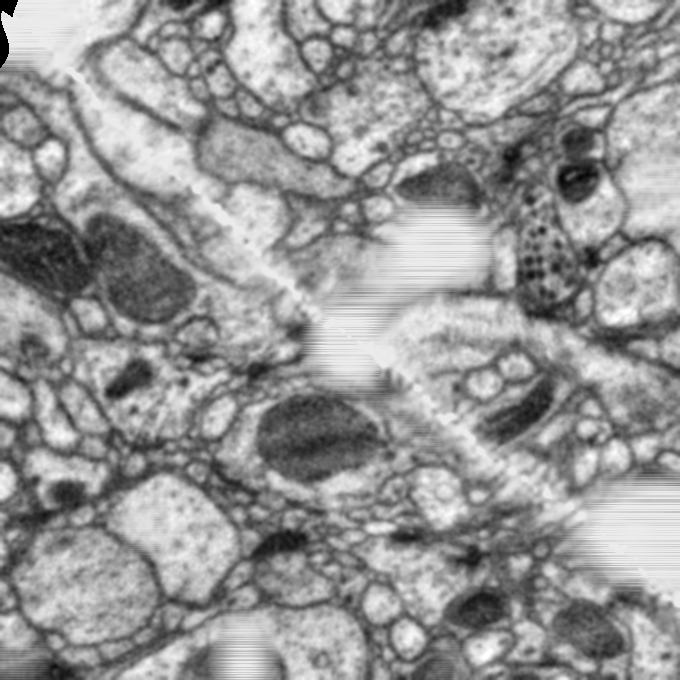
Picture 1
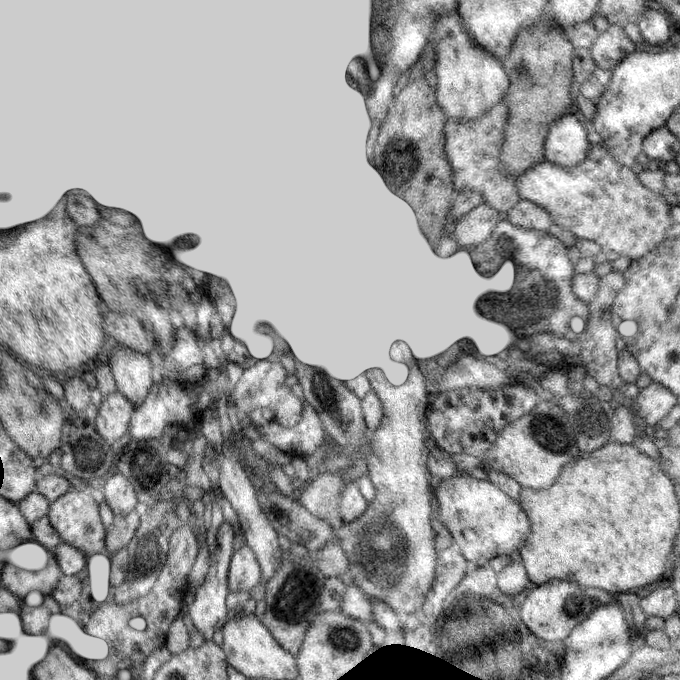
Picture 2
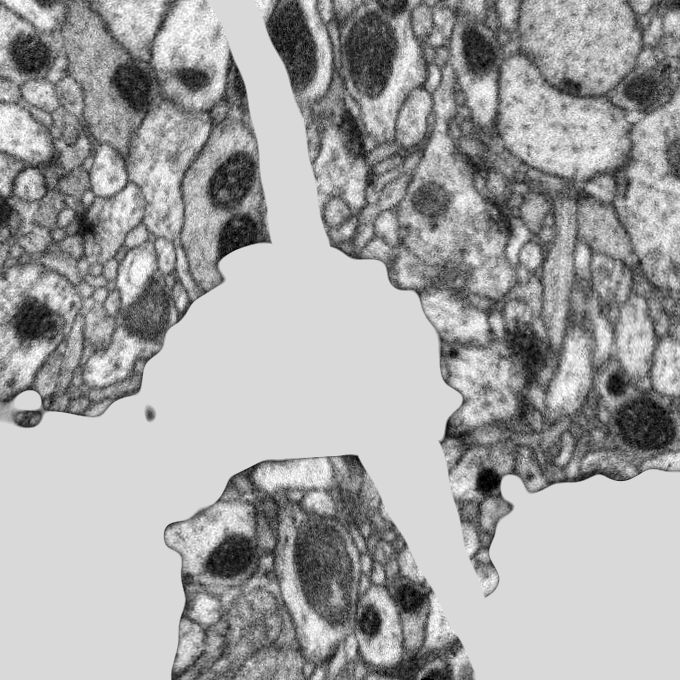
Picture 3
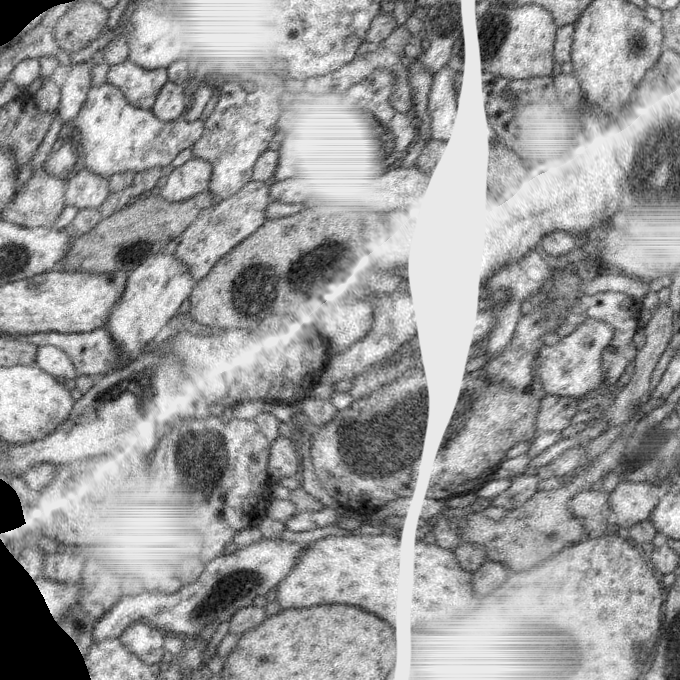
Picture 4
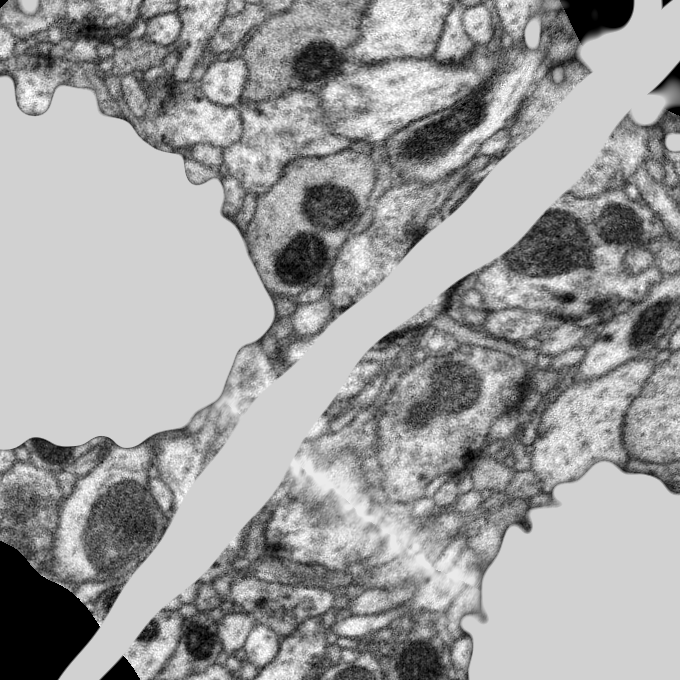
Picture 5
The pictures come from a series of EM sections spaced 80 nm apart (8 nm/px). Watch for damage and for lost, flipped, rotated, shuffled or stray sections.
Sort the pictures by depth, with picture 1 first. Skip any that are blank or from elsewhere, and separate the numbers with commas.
1, 2, 4, 5, 3

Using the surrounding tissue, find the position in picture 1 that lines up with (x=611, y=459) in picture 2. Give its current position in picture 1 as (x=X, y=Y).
(x=622, y=130)

